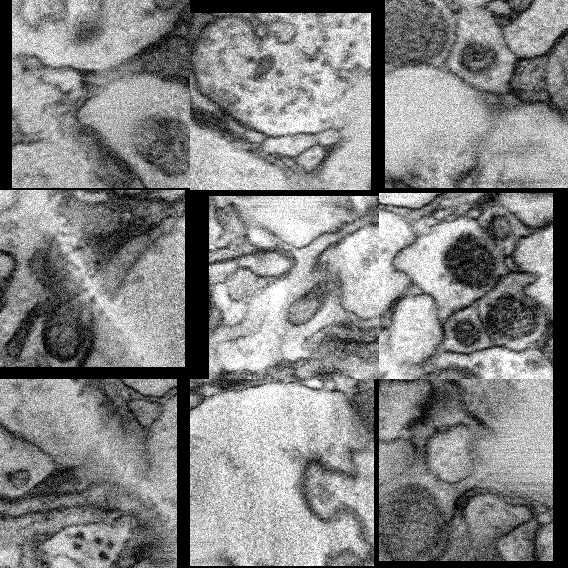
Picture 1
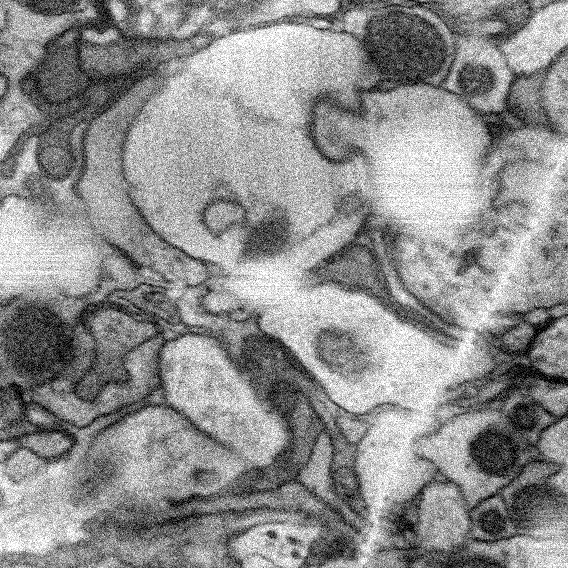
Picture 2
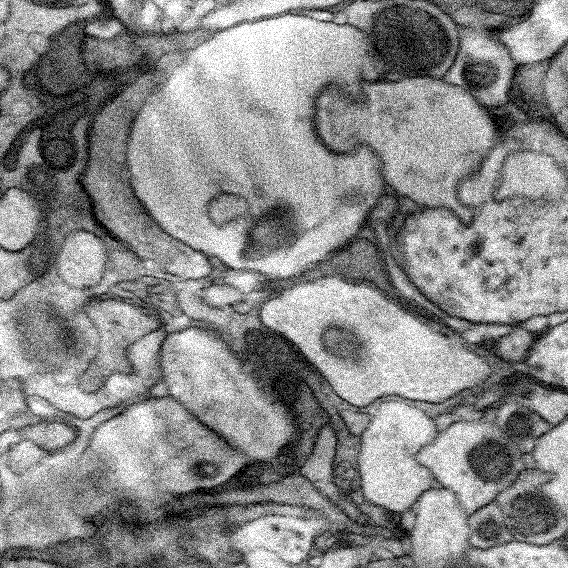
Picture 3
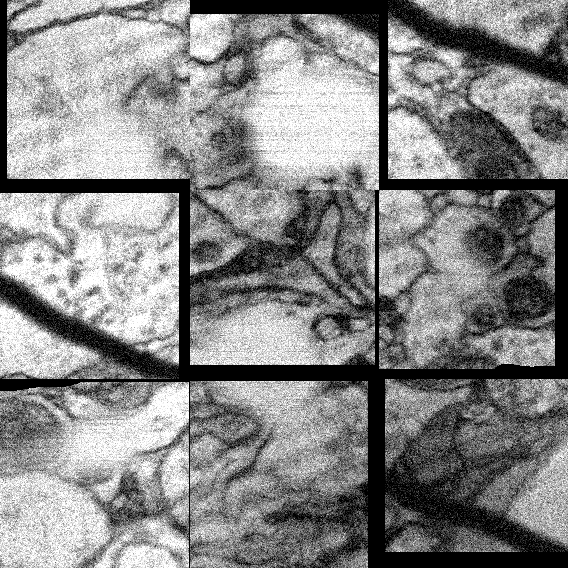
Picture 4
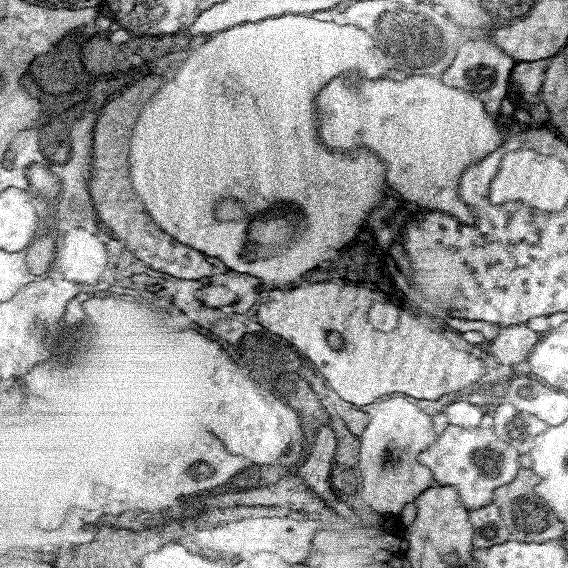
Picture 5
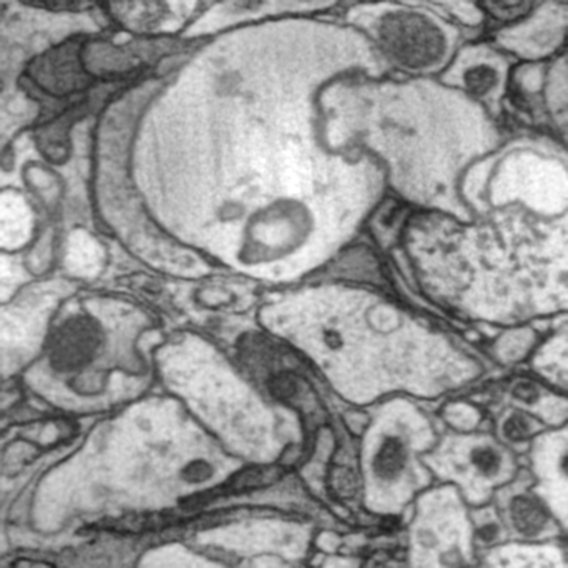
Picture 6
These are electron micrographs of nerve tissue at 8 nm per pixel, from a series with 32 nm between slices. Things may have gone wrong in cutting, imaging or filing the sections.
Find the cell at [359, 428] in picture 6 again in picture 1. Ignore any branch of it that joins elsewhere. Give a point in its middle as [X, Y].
[148, 413]

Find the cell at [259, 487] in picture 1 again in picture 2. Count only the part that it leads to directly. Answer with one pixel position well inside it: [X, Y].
[237, 124]

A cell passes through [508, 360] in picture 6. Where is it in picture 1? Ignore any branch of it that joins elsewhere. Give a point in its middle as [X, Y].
[312, 160]

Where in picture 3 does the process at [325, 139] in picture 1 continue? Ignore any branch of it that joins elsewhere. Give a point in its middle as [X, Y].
[536, 324]

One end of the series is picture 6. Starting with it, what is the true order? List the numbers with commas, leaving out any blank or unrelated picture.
6, 5, 4, 3, 2, 1

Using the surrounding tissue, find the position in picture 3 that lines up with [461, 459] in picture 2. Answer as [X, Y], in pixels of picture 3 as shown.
[458, 467]

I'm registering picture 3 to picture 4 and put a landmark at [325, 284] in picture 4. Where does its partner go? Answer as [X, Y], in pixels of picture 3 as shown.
[323, 501]

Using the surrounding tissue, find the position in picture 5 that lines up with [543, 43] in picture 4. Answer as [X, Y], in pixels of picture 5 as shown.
[356, 219]

